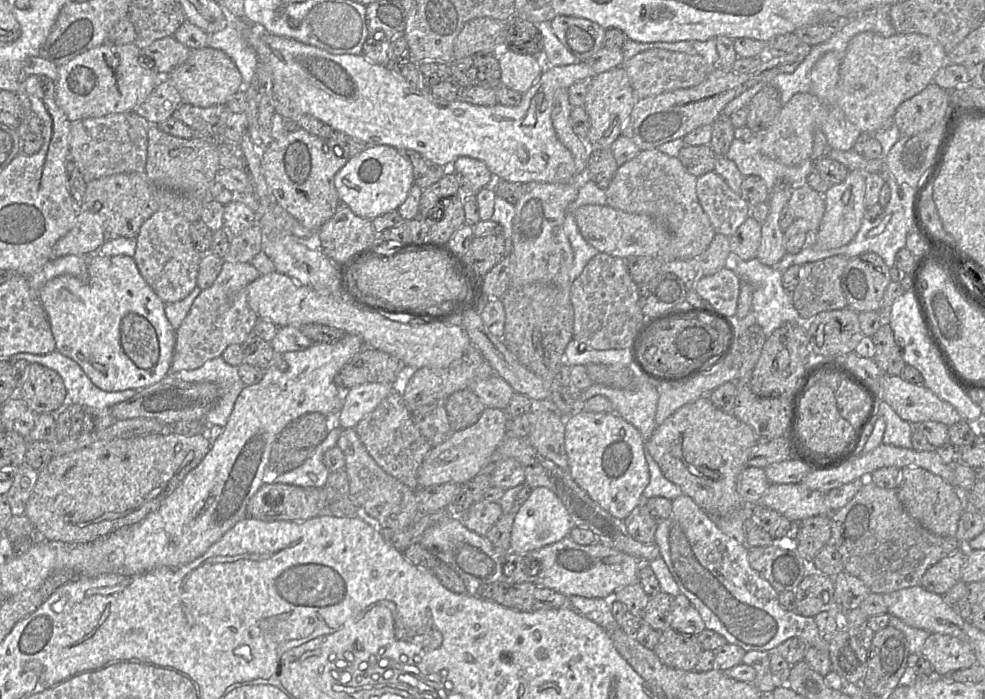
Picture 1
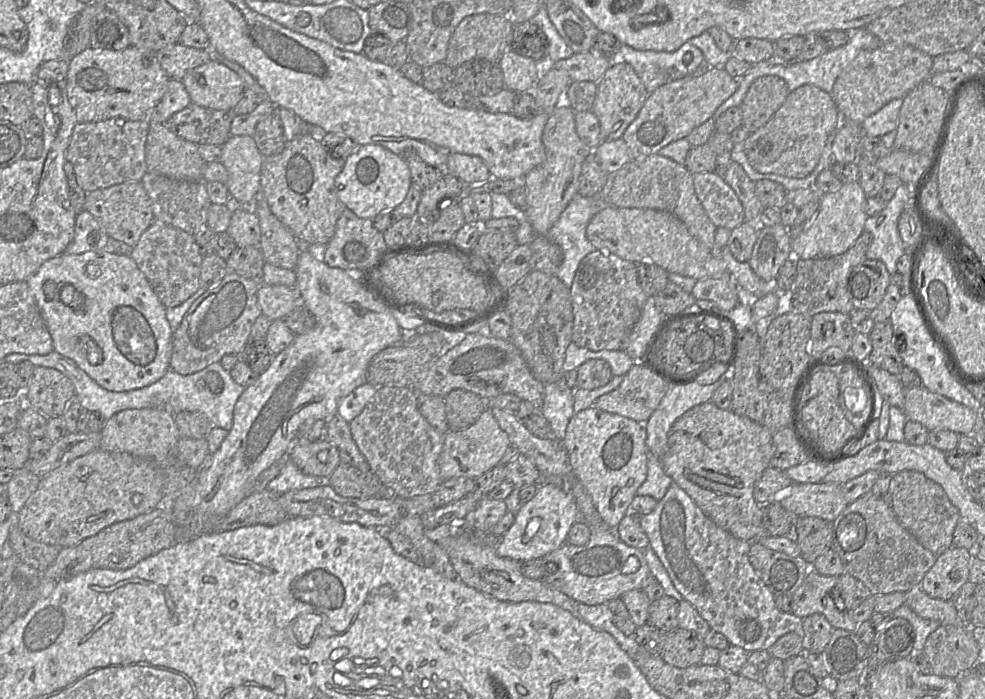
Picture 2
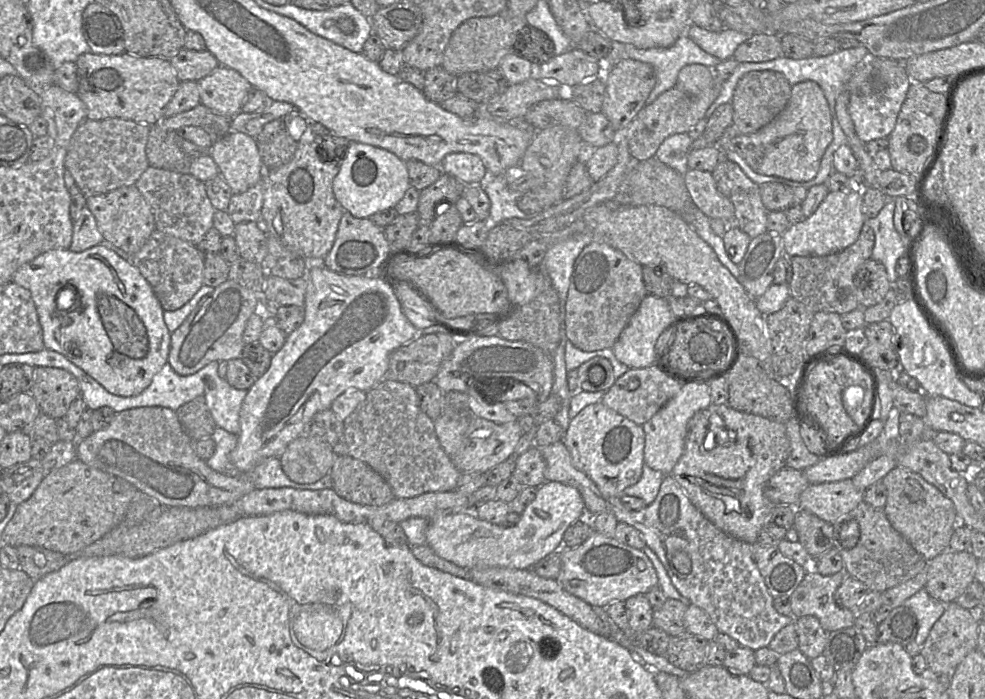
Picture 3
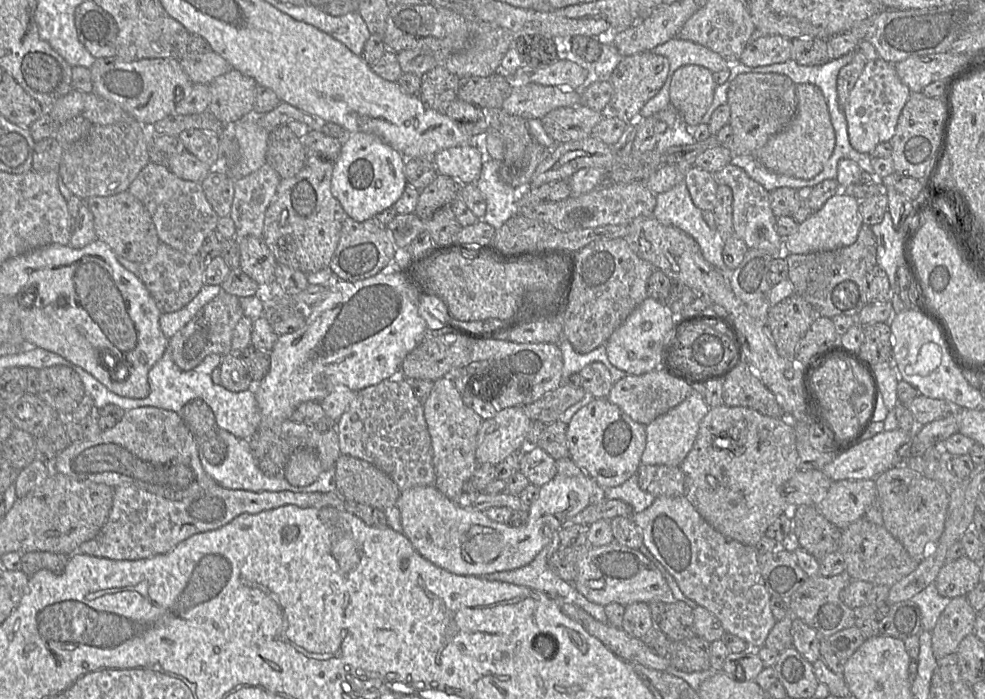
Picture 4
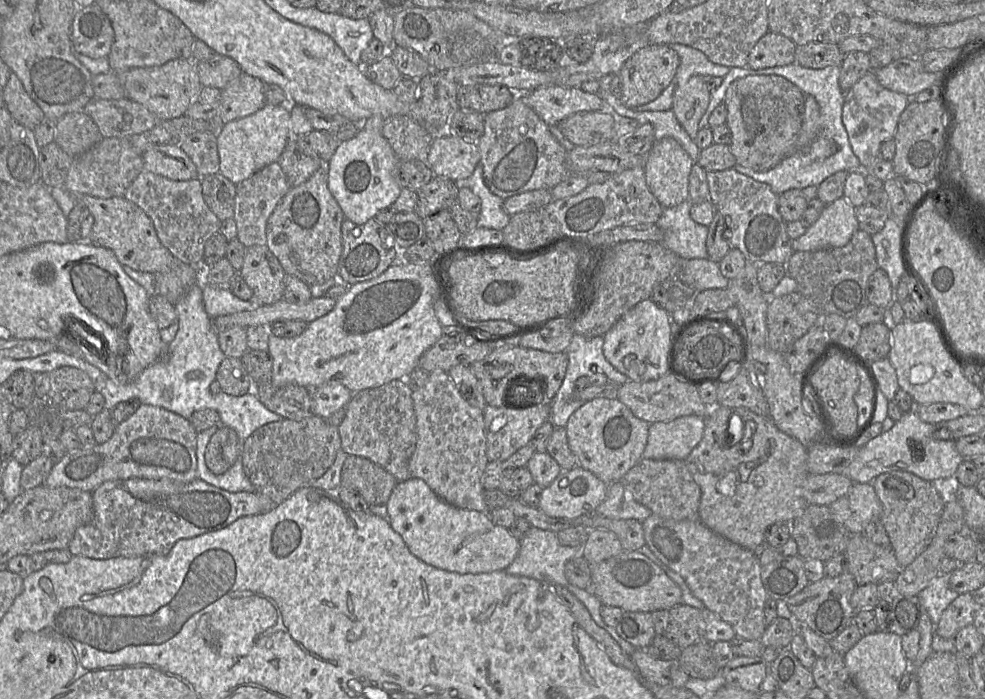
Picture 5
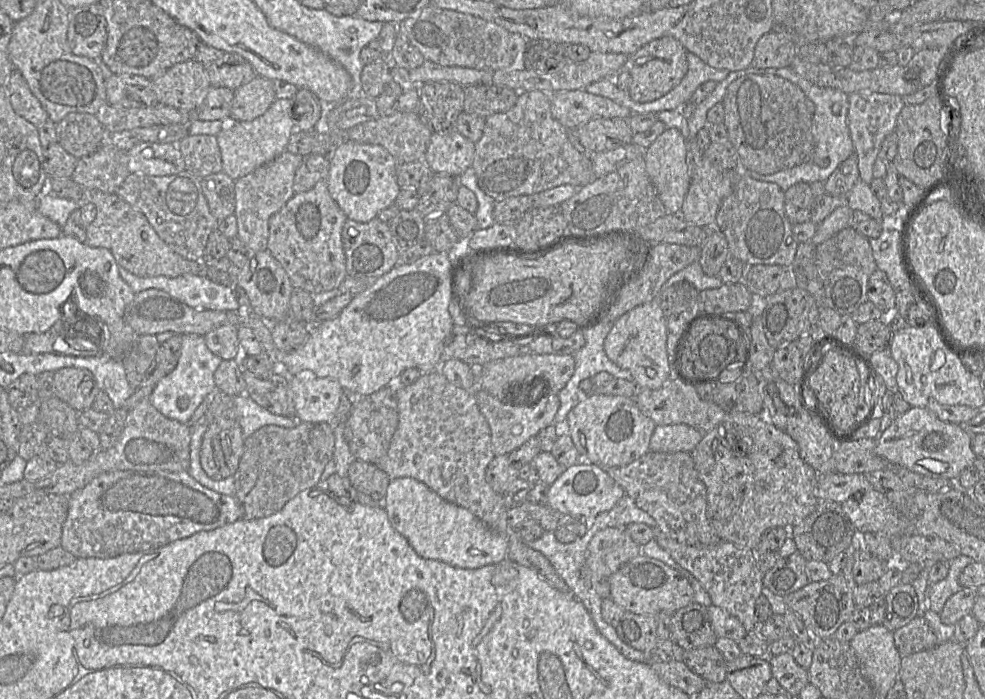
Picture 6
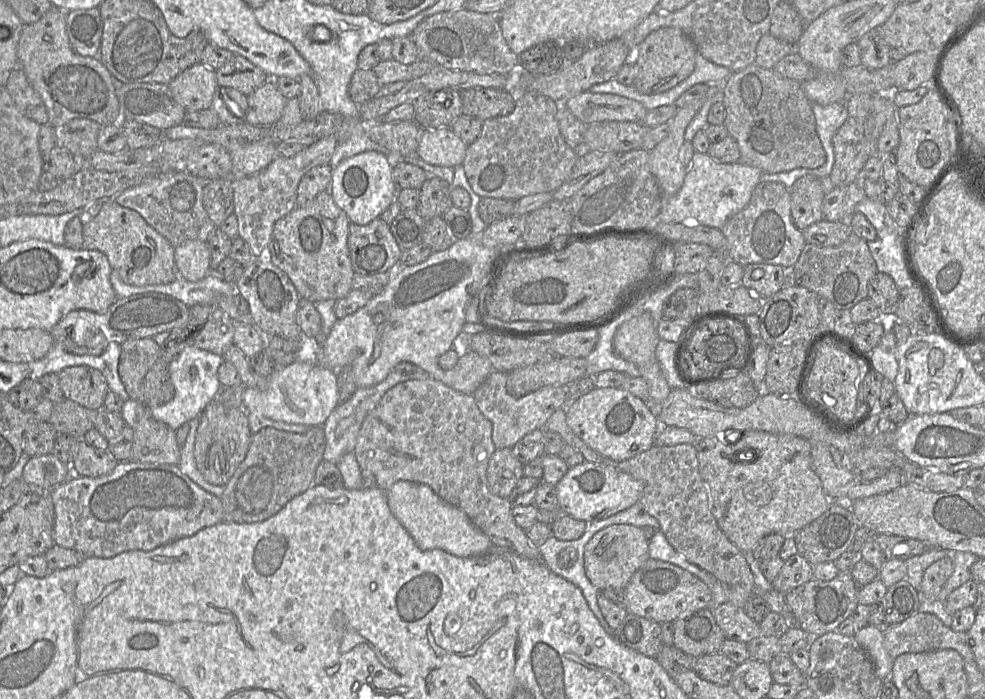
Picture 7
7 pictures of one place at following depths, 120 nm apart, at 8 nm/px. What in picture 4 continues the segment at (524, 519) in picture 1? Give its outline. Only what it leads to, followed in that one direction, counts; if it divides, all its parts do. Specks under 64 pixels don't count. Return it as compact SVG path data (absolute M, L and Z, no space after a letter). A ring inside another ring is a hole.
M557 474L539 488L538 498L529 506L527 521L519 527L492 521L484 511L464 509L445 497L434 485L417 486L401 491L395 506L400 510L402 533L422 557L435 566L457 575L484 576L529 564L552 540L555 532L559 532L567 525L567 521L591 504L590 493L575 477Z

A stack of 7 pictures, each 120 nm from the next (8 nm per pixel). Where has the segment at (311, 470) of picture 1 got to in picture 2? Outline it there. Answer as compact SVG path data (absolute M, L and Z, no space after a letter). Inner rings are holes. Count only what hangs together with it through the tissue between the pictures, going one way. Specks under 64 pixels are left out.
M288 459L279 475L268 483L267 490L274 494L283 494L291 490L328 486L330 485L329 478L304 474Z

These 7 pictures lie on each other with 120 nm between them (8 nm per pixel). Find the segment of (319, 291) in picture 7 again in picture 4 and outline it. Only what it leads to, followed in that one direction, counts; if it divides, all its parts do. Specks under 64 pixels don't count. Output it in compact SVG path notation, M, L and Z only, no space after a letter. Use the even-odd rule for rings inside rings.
M308 155L301 171L291 178L281 179L276 194L266 210L263 236L277 264L310 274L329 266L341 237L343 221L348 217L340 202L331 193L333 163Z

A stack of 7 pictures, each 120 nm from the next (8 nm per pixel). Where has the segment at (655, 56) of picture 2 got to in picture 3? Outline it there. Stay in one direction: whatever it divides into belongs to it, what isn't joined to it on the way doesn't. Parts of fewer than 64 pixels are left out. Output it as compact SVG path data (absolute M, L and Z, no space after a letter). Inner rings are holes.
M688 35L681 36L671 47L638 48L625 45L627 57L651 64L656 72L656 84L646 100L653 103L658 96L675 87L679 71L689 64L701 64L713 70L720 60L701 49Z

